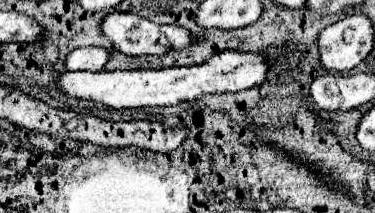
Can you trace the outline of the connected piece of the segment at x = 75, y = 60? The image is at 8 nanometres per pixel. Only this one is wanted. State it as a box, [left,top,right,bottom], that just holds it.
[66,47,110,71]

